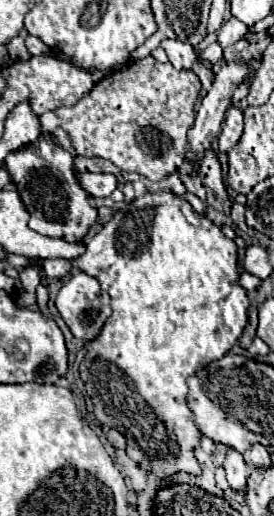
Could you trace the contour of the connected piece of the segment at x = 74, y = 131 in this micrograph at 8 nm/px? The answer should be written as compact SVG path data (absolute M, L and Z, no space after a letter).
M148 56L98 80L98 84L94 84L94 88L78 104L58 108L56 116L60 120L60 128L68 134L78 154L106 158L124 172L136 172L152 182L158 182L176 172L186 158L186 134L194 124L194 104L198 100L200 88L202 84L192 70L176 70L170 62L162 64Z

